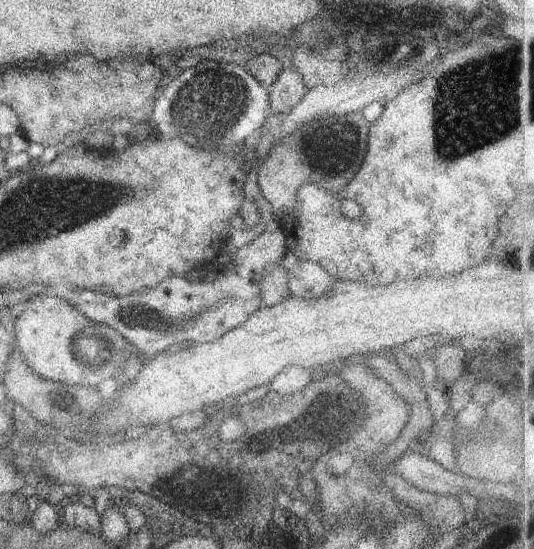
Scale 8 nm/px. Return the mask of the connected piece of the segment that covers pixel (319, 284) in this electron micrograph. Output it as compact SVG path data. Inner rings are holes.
M290 260L286 269L288 288L294 292L294 296L312 298L326 292L324 288L326 288L326 282L330 282L330 276L318 264L311 261ZM312 290L314 294L308 294Z

